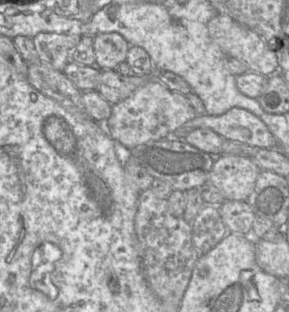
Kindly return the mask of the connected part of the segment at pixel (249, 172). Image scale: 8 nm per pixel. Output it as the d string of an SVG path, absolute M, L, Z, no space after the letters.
M219 155L209 173L209 184L227 201L246 201L261 169L248 156Z

